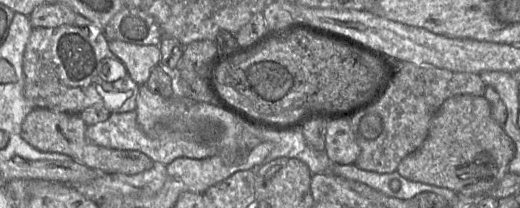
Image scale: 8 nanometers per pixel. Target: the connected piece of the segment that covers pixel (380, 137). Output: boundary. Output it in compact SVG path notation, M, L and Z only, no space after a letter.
M401 62L380 100L350 119L351 130L361 150L354 164L362 170L381 174L397 171L399 163L422 146L435 112L446 99L459 94L484 96L485 91L486 84L480 74Z

